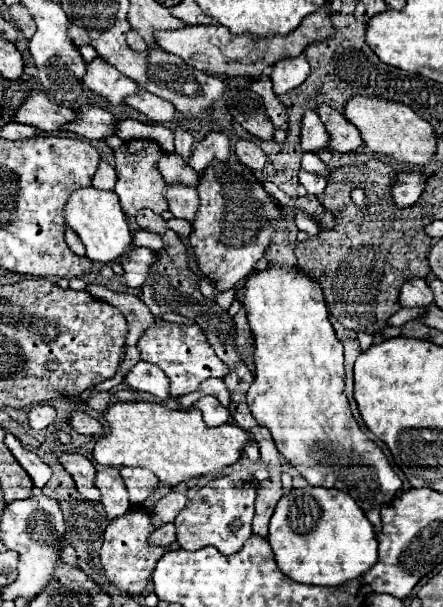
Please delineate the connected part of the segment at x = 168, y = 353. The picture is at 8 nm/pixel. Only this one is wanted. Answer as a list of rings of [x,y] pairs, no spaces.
[[[158,322],[152,324],[142,338],[138,340],[138,352],[144,362],[152,362],[162,368],[162,372],[170,380],[170,396],[180,398],[198,388],[198,384],[206,378],[224,378],[228,374],[228,366],[216,356],[210,354],[208,340],[198,324],[174,324],[174,322]]]

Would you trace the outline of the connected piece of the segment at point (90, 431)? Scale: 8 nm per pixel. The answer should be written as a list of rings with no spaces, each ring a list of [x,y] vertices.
[[[74,410],[74,412],[72,412],[72,416],[70,416],[70,426],[72,426],[74,432],[86,434],[86,436],[100,436],[100,434],[104,432],[102,424],[100,424],[96,418],[88,416],[84,410]]]

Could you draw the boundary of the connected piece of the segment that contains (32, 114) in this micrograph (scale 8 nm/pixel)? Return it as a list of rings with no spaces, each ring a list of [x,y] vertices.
[[[34,88],[14,112],[16,122],[34,126],[40,132],[58,132],[72,118],[74,118],[72,108],[54,104],[40,88]]]

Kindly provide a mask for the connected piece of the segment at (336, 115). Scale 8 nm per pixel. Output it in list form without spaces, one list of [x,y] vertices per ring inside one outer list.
[[[318,104],[316,112],[330,134],[330,142],[328,142],[330,150],[346,154],[346,152],[356,152],[362,146],[360,132],[356,132],[356,128],[348,124],[348,120],[344,120],[340,112],[330,108],[328,104]]]

